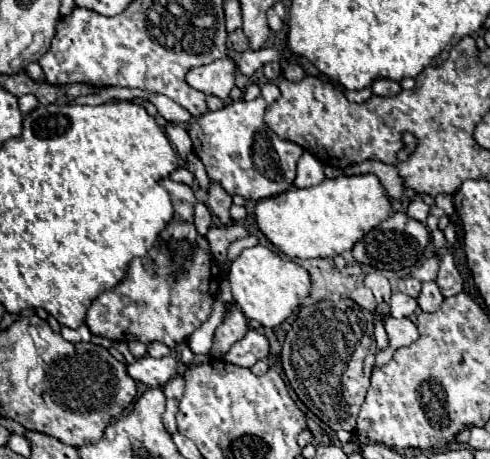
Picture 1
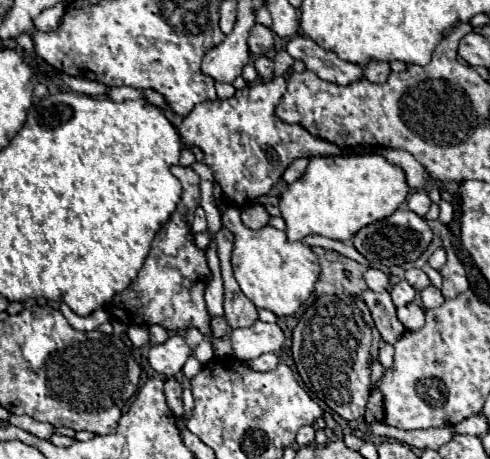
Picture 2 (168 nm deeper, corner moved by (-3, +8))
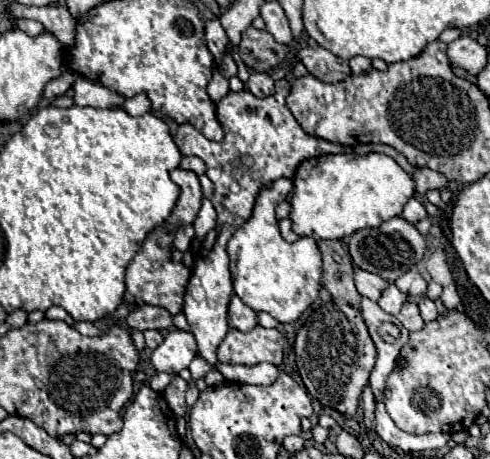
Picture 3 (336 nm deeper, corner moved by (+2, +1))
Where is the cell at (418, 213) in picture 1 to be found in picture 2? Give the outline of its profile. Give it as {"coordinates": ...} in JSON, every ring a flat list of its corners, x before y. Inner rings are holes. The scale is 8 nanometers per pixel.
{"coordinates":[[416,190,416,192,412,192,410,196,408,196,408,208,412,210,412,212,416,212,418,216,426,216,426,212,428,212,428,208,430,208,430,204,432,204,432,200,428,198,428,194,424,192,424,190]]}

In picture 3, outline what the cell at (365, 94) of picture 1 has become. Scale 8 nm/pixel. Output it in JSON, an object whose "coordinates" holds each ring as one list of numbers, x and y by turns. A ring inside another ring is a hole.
{"coordinates":[[303,47,297,51,299,61,307,67,307,71,325,83,339,83,351,75,349,63,329,53,323,47]]}

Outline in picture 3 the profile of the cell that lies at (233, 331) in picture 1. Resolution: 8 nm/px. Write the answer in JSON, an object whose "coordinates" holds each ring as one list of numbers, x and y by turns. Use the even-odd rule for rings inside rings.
{"coordinates":[[231,295,229,301,229,327,239,331,251,331,257,325,257,313,247,307,237,295]]}

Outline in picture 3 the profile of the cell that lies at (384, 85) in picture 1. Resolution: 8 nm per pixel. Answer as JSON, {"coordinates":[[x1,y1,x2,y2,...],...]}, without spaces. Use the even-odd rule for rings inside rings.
{"coordinates":[[353,57,349,61,349,67,351,67,353,75,365,75,367,71,371,71,373,65,371,65,371,61,367,57]]}

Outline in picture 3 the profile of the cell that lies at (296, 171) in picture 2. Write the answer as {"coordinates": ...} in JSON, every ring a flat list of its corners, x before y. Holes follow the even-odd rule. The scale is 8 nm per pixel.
{"coordinates":[[277,179,271,189,263,189,257,197,253,215,239,227,227,243,233,267,233,289,239,299,253,311,265,311,279,323,293,323,317,299,321,287,321,253,311,237,287,243,277,227,275,207,287,197,293,179]]}

